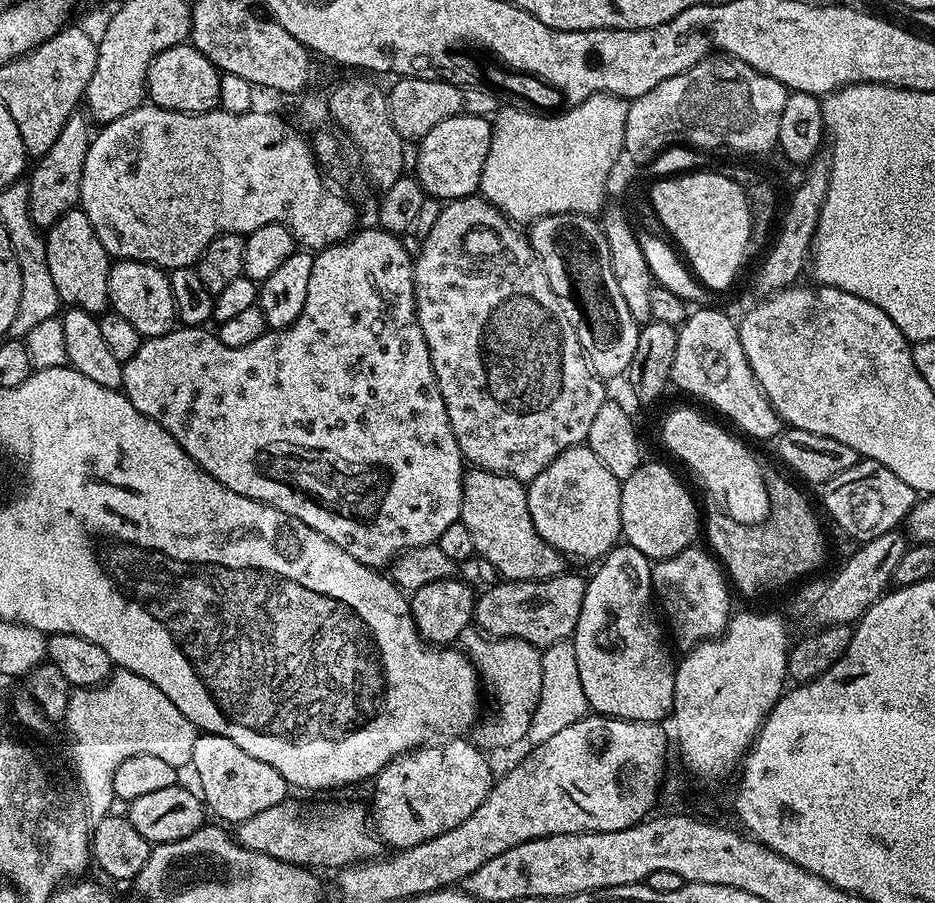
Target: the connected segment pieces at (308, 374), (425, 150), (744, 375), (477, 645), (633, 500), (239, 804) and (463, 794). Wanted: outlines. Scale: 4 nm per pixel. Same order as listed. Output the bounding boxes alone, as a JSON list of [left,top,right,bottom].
[[122,226,466,569],[415,116,493,202],[670,307,782,440],[466,637,542,744],[620,463,696,562],[190,735,290,826],[370,740,494,850]]

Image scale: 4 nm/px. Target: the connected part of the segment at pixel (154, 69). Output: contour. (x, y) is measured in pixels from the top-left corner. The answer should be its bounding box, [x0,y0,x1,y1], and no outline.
[146,43,221,112]

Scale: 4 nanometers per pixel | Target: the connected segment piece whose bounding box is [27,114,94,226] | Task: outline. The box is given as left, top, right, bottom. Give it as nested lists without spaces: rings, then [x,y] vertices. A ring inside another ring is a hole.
[[[73,114],[62,126],[62,132],[58,134],[58,140],[46,150],[44,156],[35,161],[31,169],[32,180],[27,181],[30,190],[30,210],[32,220],[37,226],[50,226],[57,217],[73,211],[80,203],[80,191],[82,190],[82,166],[86,162],[88,148],[92,144],[93,129],[88,129],[89,117]]]

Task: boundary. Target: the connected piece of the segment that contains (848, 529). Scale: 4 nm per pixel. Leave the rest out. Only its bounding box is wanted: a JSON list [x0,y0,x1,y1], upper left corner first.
[822,458,918,542]

